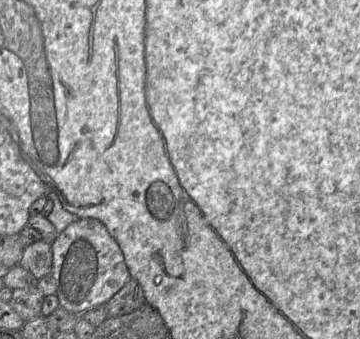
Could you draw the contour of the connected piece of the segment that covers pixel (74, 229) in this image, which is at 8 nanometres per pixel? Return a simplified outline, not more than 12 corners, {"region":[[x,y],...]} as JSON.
{"region":[[95,218],[51,242],[56,295],[82,314],[130,279]]}

